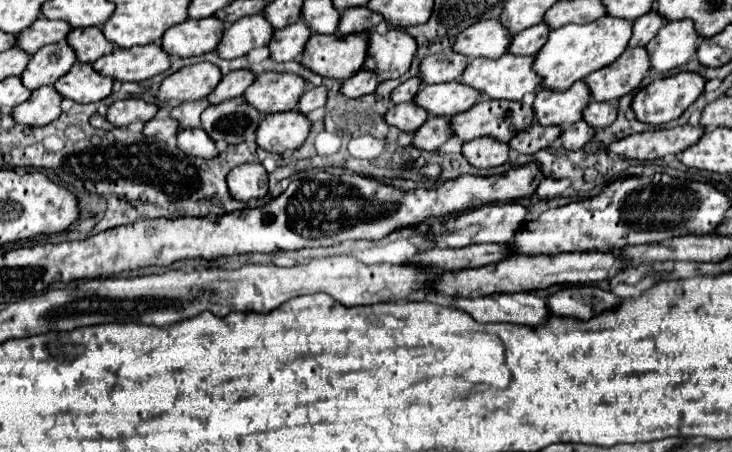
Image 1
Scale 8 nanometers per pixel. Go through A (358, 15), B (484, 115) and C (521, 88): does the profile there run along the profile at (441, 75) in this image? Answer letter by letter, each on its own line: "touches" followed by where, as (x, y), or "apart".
A: apart
B: apart
C: touches (462, 70)

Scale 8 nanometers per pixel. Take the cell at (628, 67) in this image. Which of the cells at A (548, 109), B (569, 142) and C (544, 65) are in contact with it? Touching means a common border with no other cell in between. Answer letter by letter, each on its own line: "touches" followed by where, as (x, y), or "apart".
A: touches (588, 90)
B: apart
C: touches (607, 65)

